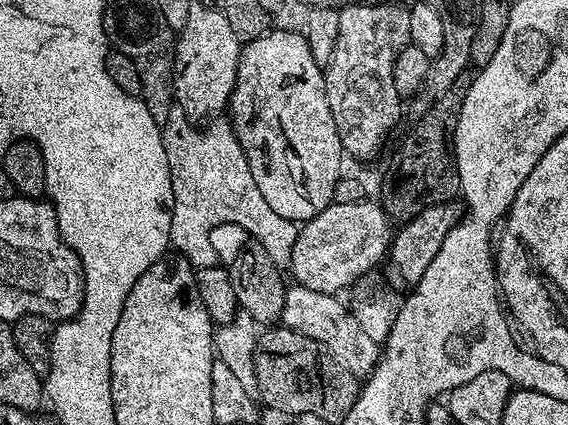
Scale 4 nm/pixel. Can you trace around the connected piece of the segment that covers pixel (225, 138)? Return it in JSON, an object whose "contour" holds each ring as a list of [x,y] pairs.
{"contour":[[[173,109],[161,129],[173,190],[169,234],[172,246],[194,268],[218,266],[217,251],[213,248],[213,230],[224,223],[234,223],[246,231],[244,234],[248,238],[272,252],[275,247],[273,223],[277,214],[267,201],[263,201],[263,193],[259,193],[259,185],[255,185],[255,177],[251,177],[251,165],[247,165],[247,157],[232,126],[228,122],[217,123],[206,131],[197,127],[200,126],[194,125],[181,110]]]}

